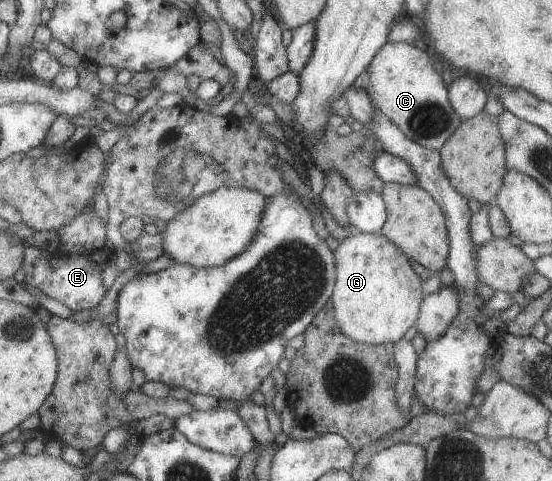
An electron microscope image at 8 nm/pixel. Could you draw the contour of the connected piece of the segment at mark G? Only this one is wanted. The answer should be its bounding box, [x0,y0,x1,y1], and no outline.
[330,234,424,345]

